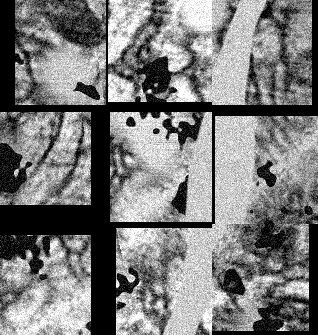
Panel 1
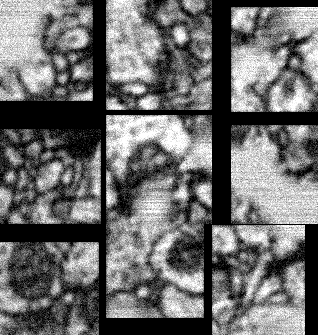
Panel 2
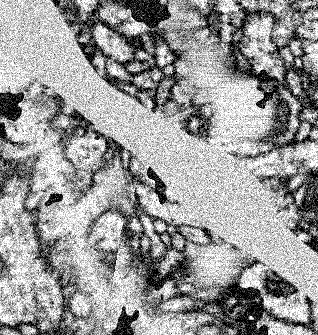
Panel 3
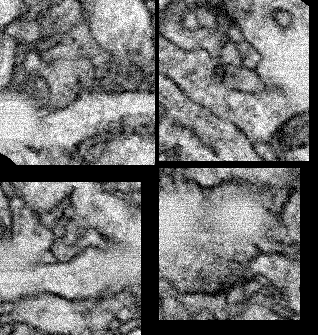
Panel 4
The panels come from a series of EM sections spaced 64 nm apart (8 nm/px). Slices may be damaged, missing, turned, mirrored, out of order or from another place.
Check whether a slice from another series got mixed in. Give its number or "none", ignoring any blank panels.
none

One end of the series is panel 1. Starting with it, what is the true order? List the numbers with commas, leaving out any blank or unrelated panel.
1, 4, 3, 2

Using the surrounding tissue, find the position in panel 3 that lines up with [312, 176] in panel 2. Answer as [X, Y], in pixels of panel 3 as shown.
[201, 25]

